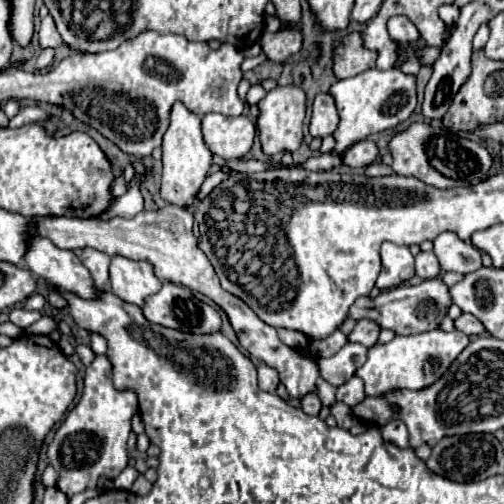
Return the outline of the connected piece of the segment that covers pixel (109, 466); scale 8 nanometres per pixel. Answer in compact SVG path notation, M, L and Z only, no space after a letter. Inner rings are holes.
M98 355L84 377L84 393L78 405L68 413L68 417L58 427L52 443L48 445L46 457L58 473L56 489L68 499L80 491L94 489L98 479L114 475L128 465L126 439L130 429L130 419L138 411L138 397L132 391L118 391L110 379L112 367L106 355Z

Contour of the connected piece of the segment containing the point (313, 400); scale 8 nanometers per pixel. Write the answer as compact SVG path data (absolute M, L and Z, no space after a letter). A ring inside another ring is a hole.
M306 393L302 399L300 399L300 409L308 415L318 415L318 395L316 393Z

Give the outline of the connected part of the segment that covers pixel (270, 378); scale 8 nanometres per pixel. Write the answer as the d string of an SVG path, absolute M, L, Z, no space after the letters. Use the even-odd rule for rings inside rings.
M260 363L260 365L258 365L258 387L260 387L262 391L276 393L278 383L280 383L278 371L274 371L274 369L268 367L266 363Z

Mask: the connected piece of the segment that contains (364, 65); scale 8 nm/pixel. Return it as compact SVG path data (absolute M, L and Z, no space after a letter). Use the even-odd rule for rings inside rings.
M350 33L344 45L334 47L334 75L338 79L354 77L370 67L376 67L376 51L364 47L364 39L358 33Z

